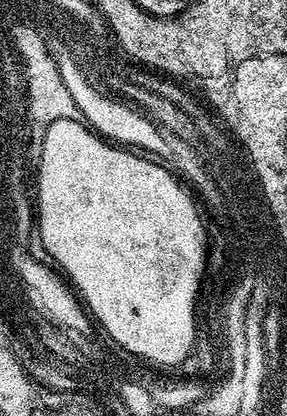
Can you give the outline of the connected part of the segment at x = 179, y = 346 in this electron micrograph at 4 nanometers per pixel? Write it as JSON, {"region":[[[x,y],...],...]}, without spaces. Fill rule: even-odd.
{"region":[[[71,119],[54,121],[46,132],[46,139],[40,154],[38,239],[40,237],[44,242],[49,257],[58,266],[64,267],[65,273],[72,278],[71,286],[78,292],[83,306],[90,312],[91,318],[95,320],[99,328],[108,328],[123,349],[128,349],[130,353],[143,361],[147,361],[149,364],[157,362],[160,365],[165,364],[169,369],[176,369],[191,354],[195,345],[192,341],[192,291],[196,291],[196,275],[200,275],[200,236],[206,232],[206,223],[204,219],[200,220],[200,215],[196,212],[197,200],[191,195],[192,200],[184,192],[185,184],[167,166],[161,165],[159,162],[151,163],[151,161],[156,162],[143,154],[133,153],[123,146],[113,145],[107,138],[101,137],[97,133],[80,131],[80,126],[77,126],[77,123]]]}

